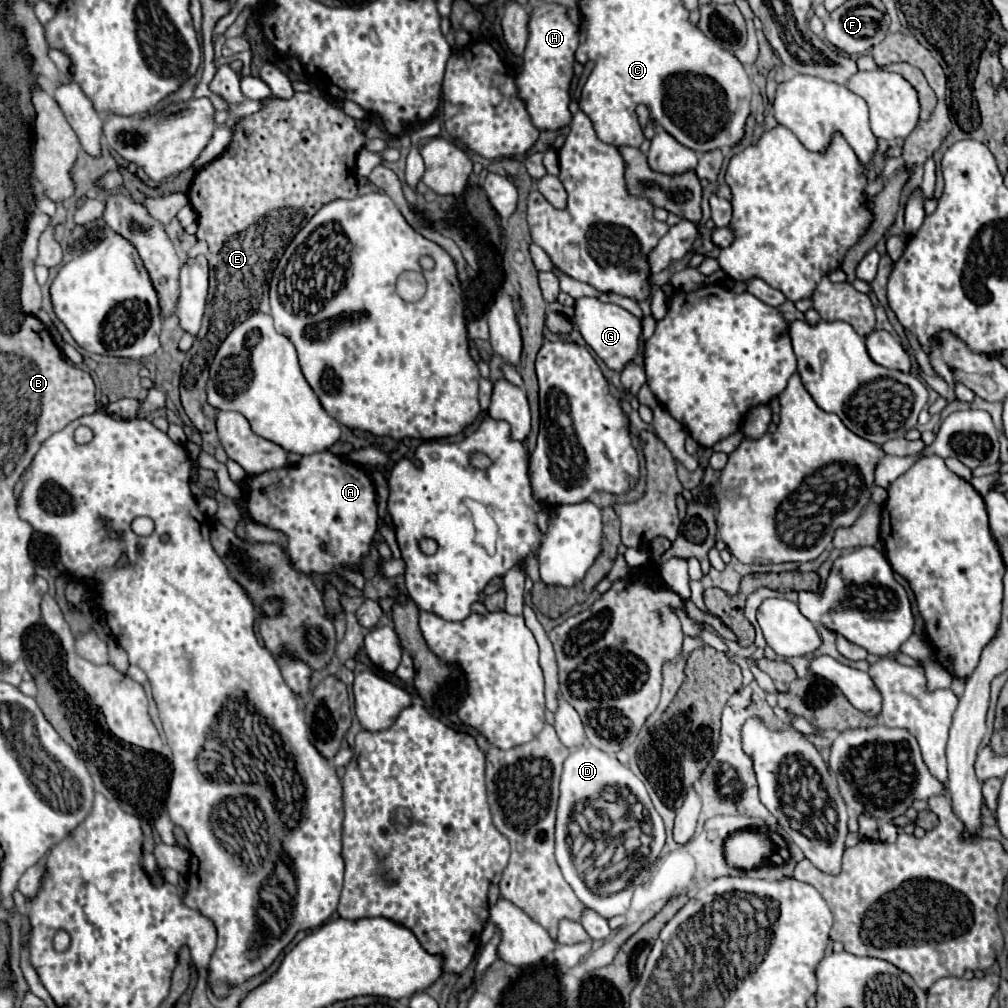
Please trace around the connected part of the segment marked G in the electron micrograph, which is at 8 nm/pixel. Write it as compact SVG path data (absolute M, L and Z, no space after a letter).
M576 298L574 300L574 326L580 330L586 344L606 362L608 368L620 372L636 354L642 326L640 320L630 314L628 310L612 304L612 302L600 302L598 298Z

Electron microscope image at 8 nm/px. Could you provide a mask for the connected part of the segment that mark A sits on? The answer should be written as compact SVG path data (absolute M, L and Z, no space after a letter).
M324 450L318 454L304 456L296 466L286 466L280 470L252 476L246 482L244 492L248 494L248 512L258 524L286 532L286 550L298 572L342 572L344 564L358 566L360 558L368 554L368 548L376 534L376 502L374 484L364 468L344 462L340 456Z

